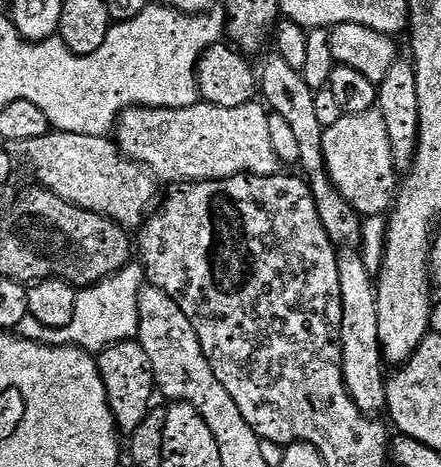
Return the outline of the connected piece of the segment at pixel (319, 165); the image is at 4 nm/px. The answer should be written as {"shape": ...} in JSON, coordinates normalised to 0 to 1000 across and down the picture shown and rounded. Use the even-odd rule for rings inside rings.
{"shape":[[[626,111],[587,141],[587,201],[599,225],[612,238],[642,248],[642,259],[660,274],[660,285],[678,298],[678,364],[701,392],[701,409],[714,428],[714,445],[723,454],[723,471],[741,497],[741,505],[766,531],[800,531],[819,516],[821,460],[810,460],[812,443],[789,433],[773,407],[746,381],[732,334],[732,291],[737,272],[723,266],[714,242],[714,197],[687,171],[680,150],[660,146],[651,128],[642,128]]]}

